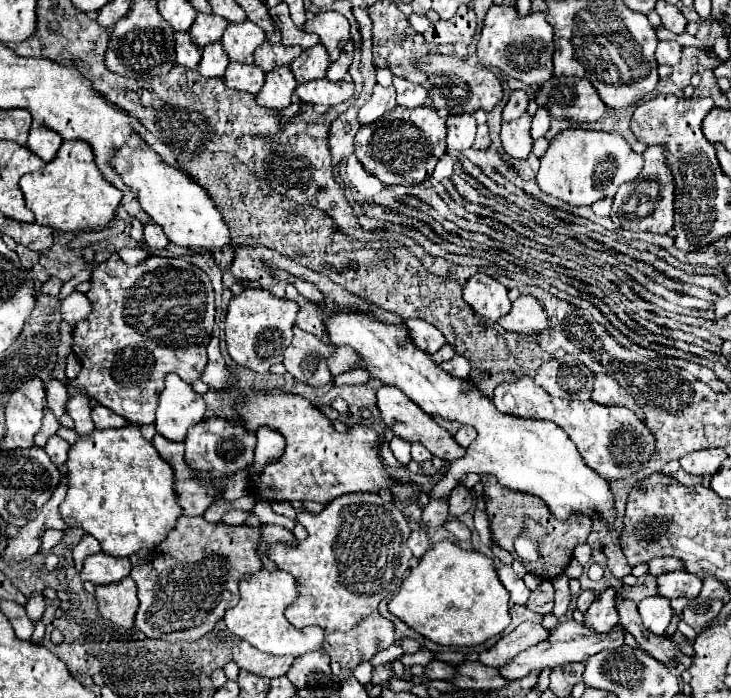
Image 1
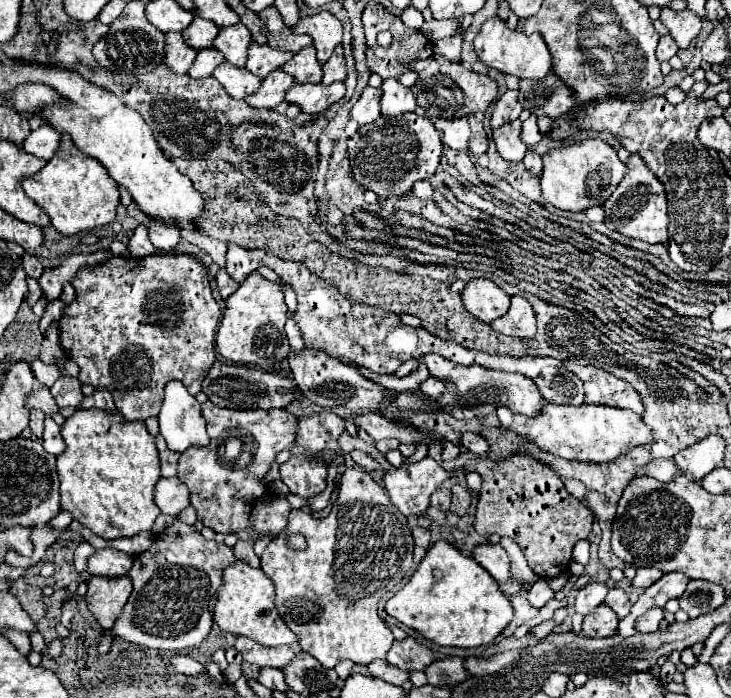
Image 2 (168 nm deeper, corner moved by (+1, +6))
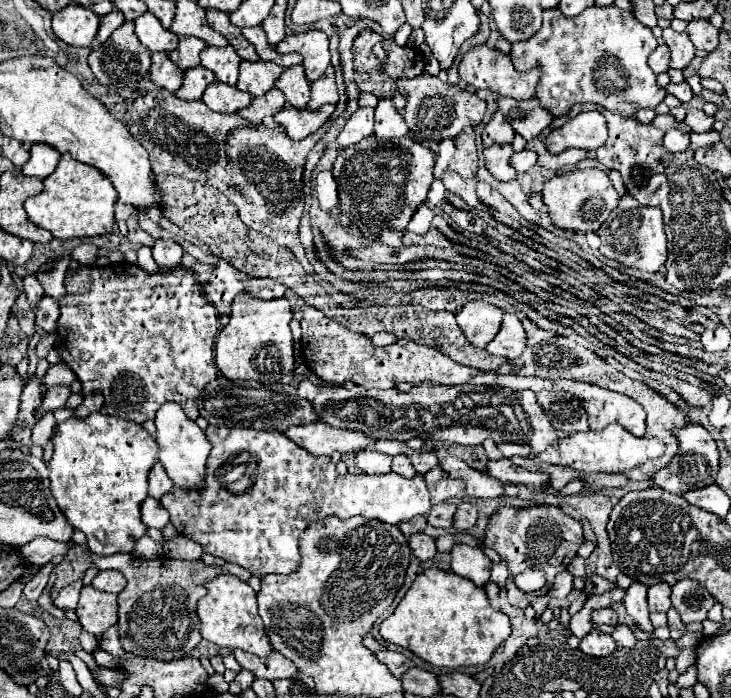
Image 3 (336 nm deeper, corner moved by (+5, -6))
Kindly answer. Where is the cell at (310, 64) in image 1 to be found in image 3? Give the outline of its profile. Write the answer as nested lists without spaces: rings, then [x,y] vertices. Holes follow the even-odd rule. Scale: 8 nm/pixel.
[[[301,64],[283,70],[283,74],[277,78],[275,86],[285,94],[289,106],[293,106],[293,108],[305,108],[305,104],[309,100],[309,92],[311,92],[309,88],[311,86],[305,80]]]

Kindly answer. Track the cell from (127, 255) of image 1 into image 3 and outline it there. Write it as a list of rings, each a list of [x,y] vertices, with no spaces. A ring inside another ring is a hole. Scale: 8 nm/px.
[[[45,296],[37,304],[37,320],[35,320],[37,326],[43,328],[45,332],[55,332],[57,318],[59,318],[59,304],[57,304],[57,300]]]

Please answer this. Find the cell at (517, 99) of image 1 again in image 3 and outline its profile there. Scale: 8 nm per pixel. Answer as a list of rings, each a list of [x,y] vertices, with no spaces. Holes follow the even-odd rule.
[[[495,112],[493,118],[485,124],[483,128],[483,146],[489,148],[491,144],[511,144],[515,132],[511,128],[511,124],[505,120],[505,116],[501,116],[501,112]]]

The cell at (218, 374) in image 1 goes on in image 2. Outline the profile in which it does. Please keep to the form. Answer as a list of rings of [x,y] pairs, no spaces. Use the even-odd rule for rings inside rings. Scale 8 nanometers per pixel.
[[[215,360],[213,368],[203,380],[203,392],[209,396],[209,400],[221,408],[241,408],[241,410],[253,410],[253,408],[285,408],[293,400],[301,400],[301,394],[295,394],[295,382],[289,378],[283,378],[273,372],[265,372],[261,368],[247,368],[237,364],[225,364],[223,360]]]

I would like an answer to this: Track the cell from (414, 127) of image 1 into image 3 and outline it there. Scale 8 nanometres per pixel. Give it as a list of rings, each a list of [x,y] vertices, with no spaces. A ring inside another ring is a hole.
[[[369,136],[363,142],[339,150],[333,164],[333,178],[339,190],[339,212],[349,218],[349,226],[369,240],[379,238],[385,228],[405,230],[415,210],[427,200],[433,182],[433,152],[413,138],[377,140]]]

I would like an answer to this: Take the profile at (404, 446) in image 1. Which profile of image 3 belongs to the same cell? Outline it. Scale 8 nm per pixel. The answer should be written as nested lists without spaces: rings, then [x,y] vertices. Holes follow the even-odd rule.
[[[377,450],[357,452],[355,464],[365,474],[389,474],[391,472],[391,456],[381,454]]]

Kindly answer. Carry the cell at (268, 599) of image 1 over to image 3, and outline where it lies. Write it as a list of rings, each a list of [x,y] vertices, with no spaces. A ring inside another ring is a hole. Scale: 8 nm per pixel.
[[[219,574],[203,584],[207,594],[197,602],[197,616],[201,622],[201,636],[223,648],[241,648],[245,652],[267,656],[273,648],[263,630],[263,620],[257,612],[257,596],[247,582],[241,582],[237,576]]]

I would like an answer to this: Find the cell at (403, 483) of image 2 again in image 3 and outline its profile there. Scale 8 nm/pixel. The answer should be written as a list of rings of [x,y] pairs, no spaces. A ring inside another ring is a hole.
[[[209,426],[205,434],[213,444],[205,492],[181,492],[181,488],[173,488],[159,502],[169,512],[169,522],[179,534],[197,542],[203,552],[233,562],[253,576],[293,572],[299,564],[299,534],[309,524],[327,516],[341,520],[363,516],[399,524],[431,510],[429,490],[421,476],[411,480],[395,472],[387,476],[339,476],[329,456],[311,456],[291,440],[285,440],[281,432]],[[221,468],[239,470],[239,486],[245,486],[241,494],[225,488]]]

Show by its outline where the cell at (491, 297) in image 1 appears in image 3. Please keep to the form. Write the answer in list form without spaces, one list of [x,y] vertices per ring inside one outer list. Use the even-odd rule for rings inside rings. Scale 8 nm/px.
[[[483,300],[467,302],[457,314],[457,324],[463,330],[465,338],[477,346],[485,348],[501,328],[501,310]]]

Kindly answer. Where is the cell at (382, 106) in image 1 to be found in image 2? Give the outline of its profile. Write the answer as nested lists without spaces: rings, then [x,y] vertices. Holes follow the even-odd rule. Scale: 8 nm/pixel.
[[[367,86],[351,110],[351,118],[357,120],[361,126],[371,124],[381,116],[381,88]]]

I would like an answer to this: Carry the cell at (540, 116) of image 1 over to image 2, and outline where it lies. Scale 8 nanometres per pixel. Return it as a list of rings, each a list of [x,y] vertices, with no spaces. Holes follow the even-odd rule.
[[[531,114],[531,116],[523,122],[521,138],[527,142],[529,148],[533,148],[533,146],[541,140],[541,132],[539,132],[539,128],[537,128],[537,116],[535,116],[535,114]]]

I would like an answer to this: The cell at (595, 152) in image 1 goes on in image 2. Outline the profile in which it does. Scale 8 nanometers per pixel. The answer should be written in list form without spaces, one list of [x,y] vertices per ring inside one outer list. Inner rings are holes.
[[[587,138],[575,144],[559,146],[547,154],[543,154],[543,174],[541,174],[541,190],[543,198],[561,210],[587,210],[589,206],[603,204],[617,184],[625,178],[627,164],[619,160],[617,152],[601,138]]]

